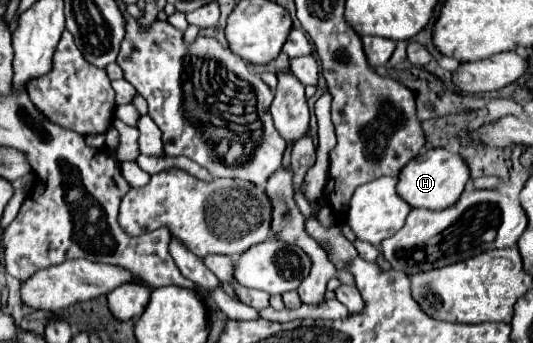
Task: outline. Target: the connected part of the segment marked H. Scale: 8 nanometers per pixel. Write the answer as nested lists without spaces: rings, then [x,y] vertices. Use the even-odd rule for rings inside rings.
[[[431,148],[421,152],[417,158],[413,158],[401,172],[397,182],[399,196],[411,206],[411,208],[427,208],[427,210],[445,210],[453,206],[459,196],[465,190],[465,184],[469,180],[469,168],[461,160],[461,156],[445,150],[445,148]]]

